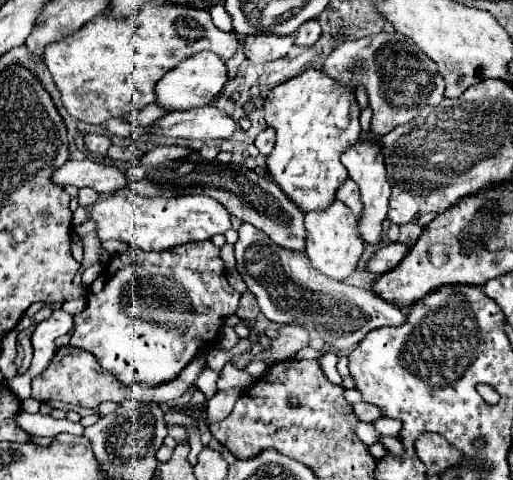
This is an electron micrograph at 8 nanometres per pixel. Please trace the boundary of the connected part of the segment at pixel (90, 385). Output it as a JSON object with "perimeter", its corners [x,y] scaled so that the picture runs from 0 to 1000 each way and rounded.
{"perimeter":[[[125,721],[125,725],[113,725],[105,746],[97,750],[94,767],[74,779],[66,792],[62,792],[62,829],[74,833],[74,838],[97,838],[97,833],[121,833],[121,838],[136,838],[136,842],[148,842],[148,846],[160,846],[160,850],[179,850],[187,854],[191,842],[207,838],[207,833],[218,833],[218,838],[242,838],[246,829],[250,833],[269,833],[269,838],[327,838],[327,833],[339,833],[347,825],[355,825],[366,804],[378,800],[386,775],[402,763],[398,754],[398,738],[402,733],[390,733],[355,775],[347,788],[316,800],[316,804],[300,804],[300,808],[285,808],[285,804],[242,804],[242,800],[230,800],[222,796],[222,783],[214,783],[214,775],[207,775],[175,733],[160,729],[160,725],[144,725],[144,721]]]}

